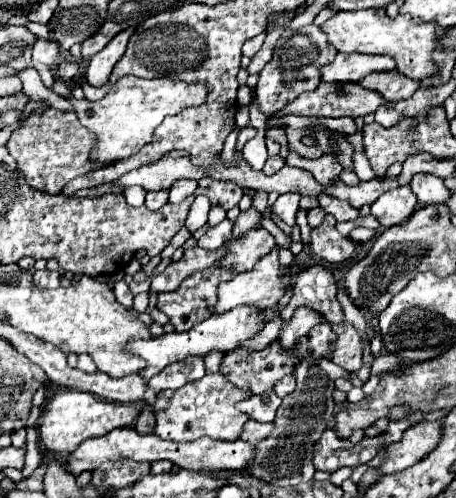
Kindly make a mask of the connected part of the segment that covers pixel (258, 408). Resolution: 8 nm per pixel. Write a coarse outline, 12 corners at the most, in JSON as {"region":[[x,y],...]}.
{"region":[[271,391],[239,403],[249,419],[269,423],[281,399]]}

